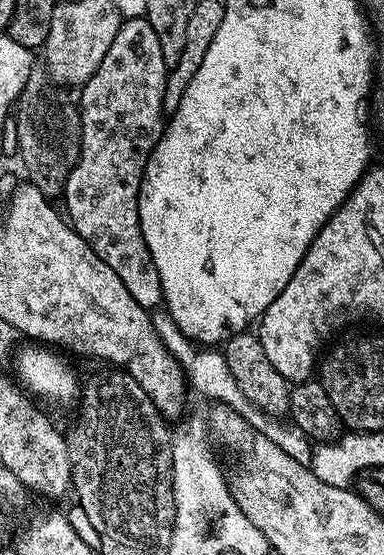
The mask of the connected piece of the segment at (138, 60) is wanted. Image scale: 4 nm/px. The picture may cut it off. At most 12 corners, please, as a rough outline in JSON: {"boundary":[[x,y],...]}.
{"boundary":[[125,18],[80,87],[73,231],[148,311],[163,299],[137,197],[167,67]]}

